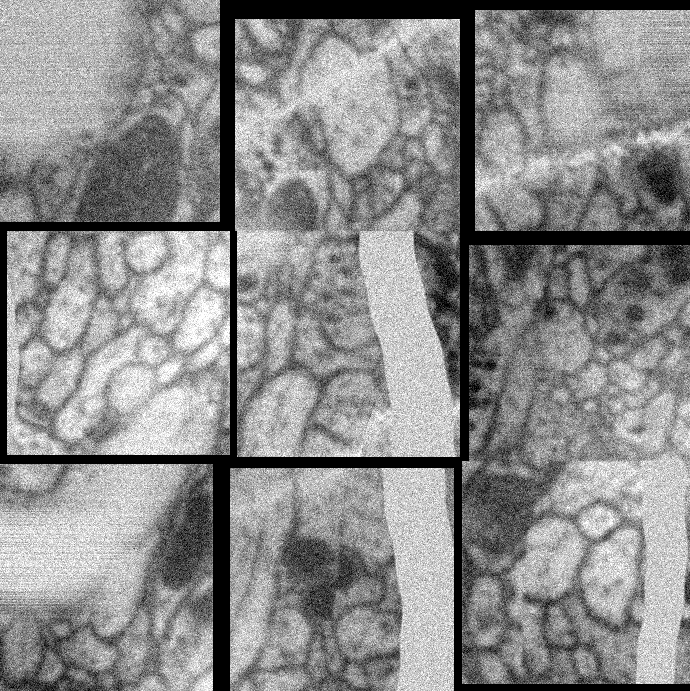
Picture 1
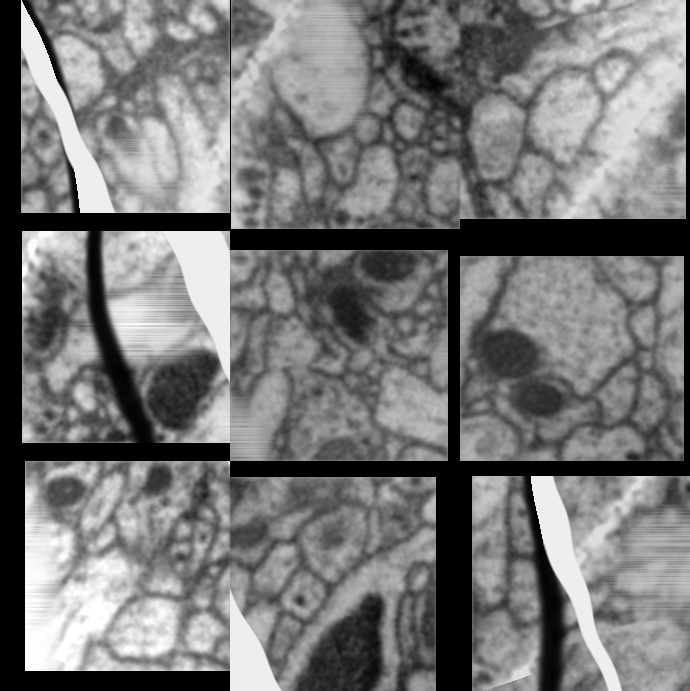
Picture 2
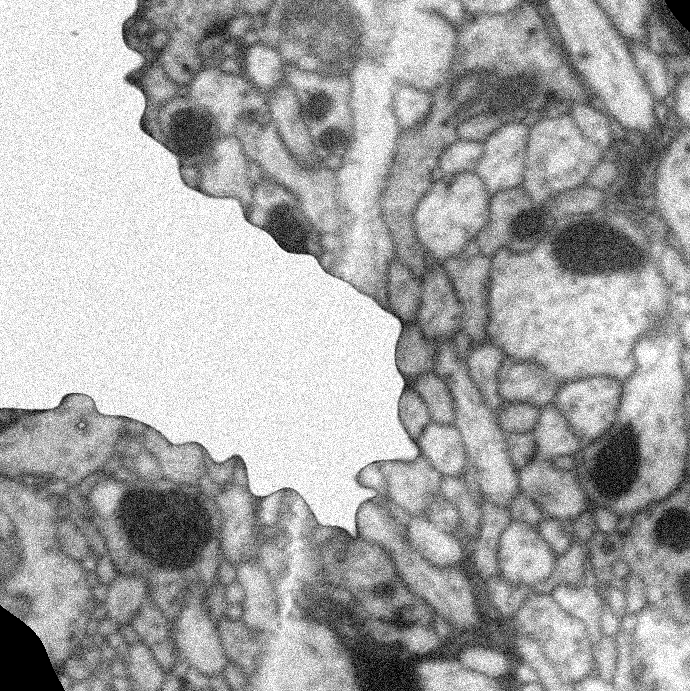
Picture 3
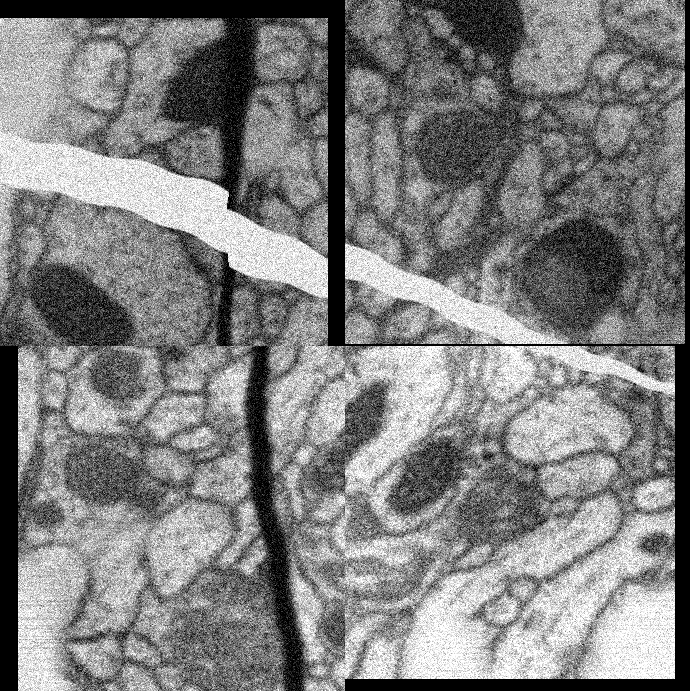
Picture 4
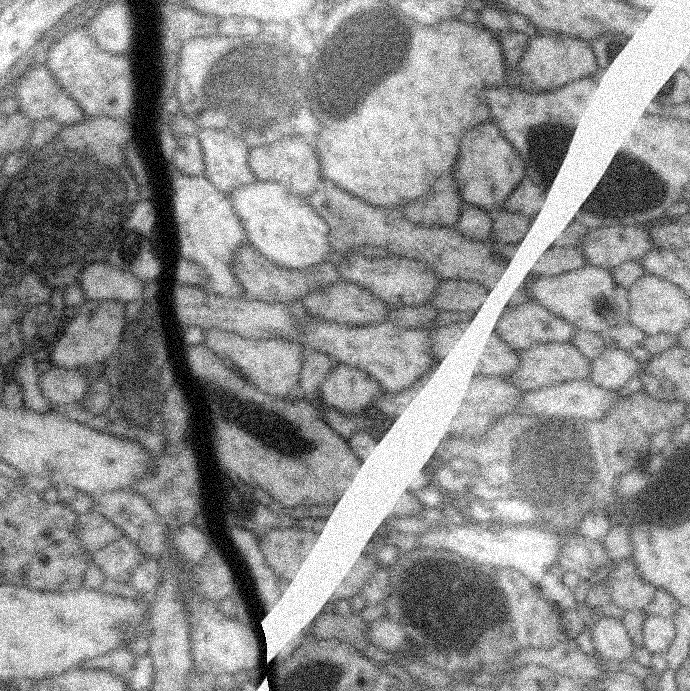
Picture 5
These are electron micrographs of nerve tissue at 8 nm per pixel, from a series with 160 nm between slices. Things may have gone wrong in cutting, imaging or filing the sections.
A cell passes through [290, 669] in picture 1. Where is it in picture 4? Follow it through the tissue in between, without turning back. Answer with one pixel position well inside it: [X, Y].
[177, 411]

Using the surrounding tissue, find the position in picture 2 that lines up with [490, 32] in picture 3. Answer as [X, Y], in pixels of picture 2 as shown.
[519, 71]

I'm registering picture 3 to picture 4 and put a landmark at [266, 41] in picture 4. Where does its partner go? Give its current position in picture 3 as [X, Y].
[534, 577]

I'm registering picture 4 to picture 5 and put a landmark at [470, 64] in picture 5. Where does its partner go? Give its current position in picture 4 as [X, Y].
[110, 150]

